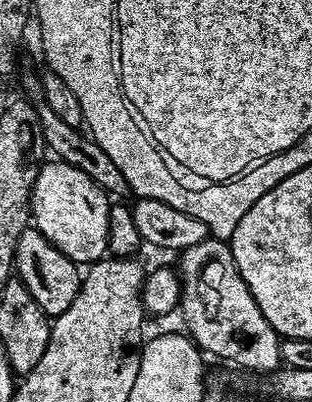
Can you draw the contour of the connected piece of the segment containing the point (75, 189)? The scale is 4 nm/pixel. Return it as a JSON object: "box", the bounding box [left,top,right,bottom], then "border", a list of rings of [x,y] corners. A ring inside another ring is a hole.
{"box":[31,159,110,263],"border":[[[53,159],[42,164],[35,179],[31,221],[52,245],[63,251],[63,255],[78,263],[92,263],[102,260],[109,248],[110,204],[105,190],[87,175],[83,175],[79,167],[71,167],[66,161]]]}

